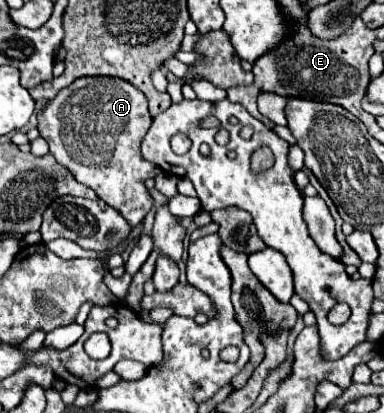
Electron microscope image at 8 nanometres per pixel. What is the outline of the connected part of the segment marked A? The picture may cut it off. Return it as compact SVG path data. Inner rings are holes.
M110 76L78 78L78 82L66 86L54 100L50 100L42 108L42 112L38 112L38 130L40 136L50 144L50 154L64 168L68 168L80 184L90 186L100 200L122 212L122 216L128 220L130 226L138 226L154 206L154 200L144 182L160 174L160 168L154 166L152 162L142 160L140 156L140 142L148 132L150 122L152 118L148 112L146 96L136 86L130 86L130 82Z

